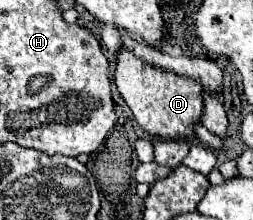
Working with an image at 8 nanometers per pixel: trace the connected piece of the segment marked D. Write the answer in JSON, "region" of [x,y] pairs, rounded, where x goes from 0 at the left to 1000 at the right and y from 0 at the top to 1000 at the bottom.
{"region":[[[478,218],[478,236],[462,245],[455,382],[470,427],[518,491],[542,564],[597,618],[636,636],[723,636],[771,618],[771,573],[787,564],[810,482],[802,400],[787,373],[589,300],[565,273],[534,264],[510,227]]]}

